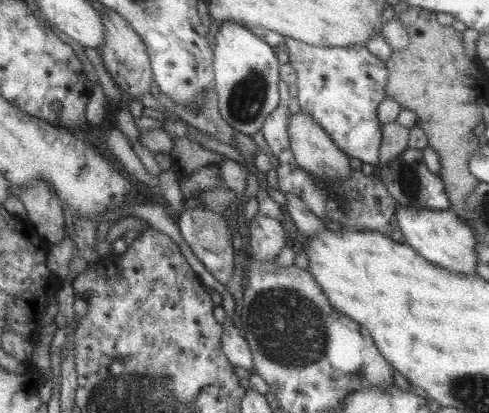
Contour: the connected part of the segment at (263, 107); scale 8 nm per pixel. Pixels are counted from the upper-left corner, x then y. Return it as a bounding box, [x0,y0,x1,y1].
[213,21,279,135]

